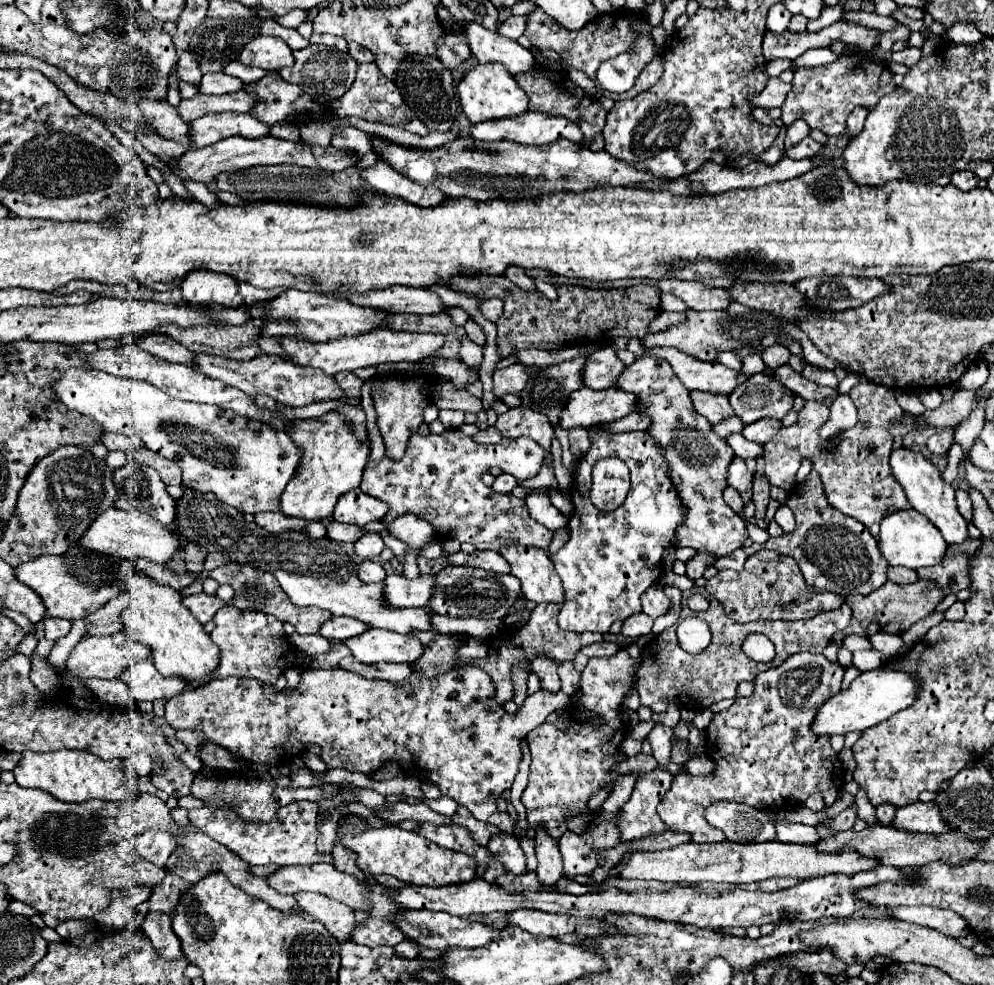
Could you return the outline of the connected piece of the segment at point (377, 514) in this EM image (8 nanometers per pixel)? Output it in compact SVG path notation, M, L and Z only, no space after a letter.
M354 489L338 499L334 519L338 523L350 523L362 527L370 521L382 521L384 513L388 513L388 505L384 501L372 499L370 495L364 495L364 491Z

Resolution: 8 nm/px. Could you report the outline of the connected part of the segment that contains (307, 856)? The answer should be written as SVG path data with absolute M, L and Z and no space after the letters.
M296 801L280 807L272 821L268 823L244 823L236 811L228 809L190 809L190 823L202 833L210 835L218 843L226 845L240 859L250 865L312 865L312 863L332 863L332 855L318 853L316 849L318 803Z

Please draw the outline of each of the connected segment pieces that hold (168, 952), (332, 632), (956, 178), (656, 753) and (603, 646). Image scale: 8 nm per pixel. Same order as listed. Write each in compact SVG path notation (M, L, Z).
M148 913L144 917L142 931L152 941L154 949L156 949L156 953L160 953L160 957L172 961L172 959L180 959L184 955L180 949L180 939L172 931L172 915Z
M332 617L330 621L326 621L320 629L320 635L326 639L348 639L348 637L356 637L364 631L368 631L370 625L360 623L358 619L348 619L348 617Z
M956 171L952 175L952 185L958 187L960 191L970 191L976 187L976 183L978 183L978 177L972 175L970 171Z
M657 723L647 737L651 745L651 754L661 766L670 763L672 732L672 728Z
M600 641L594 645L588 645L584 649L580 649L586 657L612 657L620 651L622 647L618 643L610 643L610 641Z

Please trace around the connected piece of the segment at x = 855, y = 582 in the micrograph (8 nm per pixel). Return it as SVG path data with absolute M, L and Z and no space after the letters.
M812 471L804 483L796 483L788 493L786 503L794 517L796 529L782 537L770 537L764 549L772 549L782 555L792 555L800 565L804 579L816 591L832 591L840 595L868 595L886 583L886 569L878 543L860 521L836 511L828 505L820 475Z

